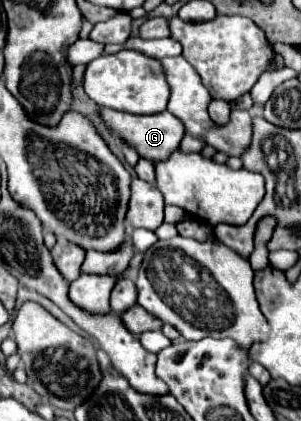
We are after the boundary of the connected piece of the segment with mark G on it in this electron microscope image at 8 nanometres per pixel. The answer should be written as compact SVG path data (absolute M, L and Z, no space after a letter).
M99 108L99 116L101 120L107 124L107 128L111 130L111 134L127 144L131 144L137 154L149 162L161 162L165 158L169 158L169 154L173 150L177 150L185 130L183 124L169 112L161 112L161 114L151 114L151 116L137 116L137 114L127 114L127 112L117 112L111 108Z

